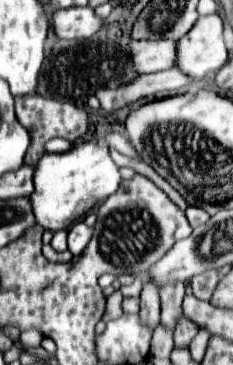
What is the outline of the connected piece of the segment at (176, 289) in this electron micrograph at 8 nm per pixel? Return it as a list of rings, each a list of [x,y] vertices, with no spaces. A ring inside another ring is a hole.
[[[168,283],[160,287],[162,299],[162,325],[174,327],[178,315],[182,313],[182,299],[184,299],[184,285],[182,283]]]

